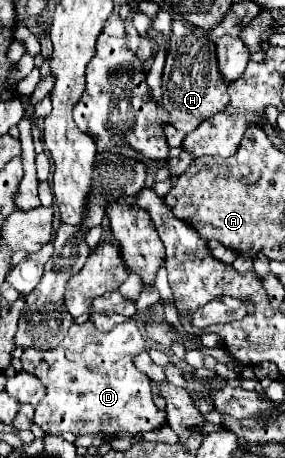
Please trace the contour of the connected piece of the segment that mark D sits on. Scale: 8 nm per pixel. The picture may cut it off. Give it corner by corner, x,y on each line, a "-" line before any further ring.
129,319
113,331
103,333
91,321
71,325
67,337
51,351
25,349
23,369
37,375
47,387
47,395
35,407
35,423
49,435
121,435
155,431
165,421
165,413
153,403
151,379
133,365
133,355
145,349
145,339

